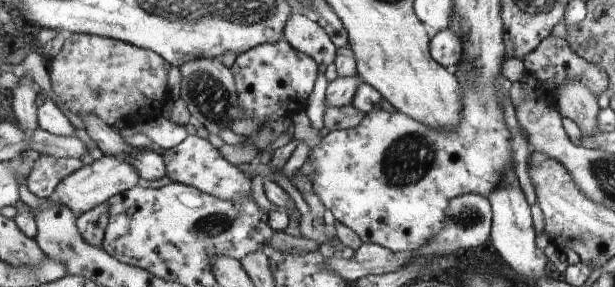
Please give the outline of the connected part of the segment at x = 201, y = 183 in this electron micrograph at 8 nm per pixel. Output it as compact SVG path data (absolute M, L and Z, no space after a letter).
M189 135L179 146L164 149L162 156L167 166L165 175L172 182L194 186L226 201L249 197L253 190L253 179L245 177L242 170L227 162L215 147L198 135Z

